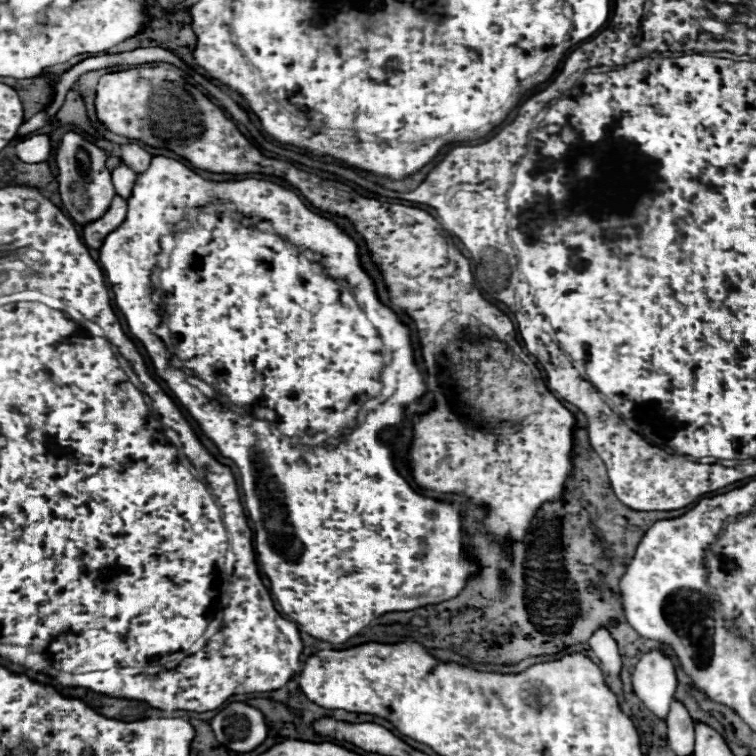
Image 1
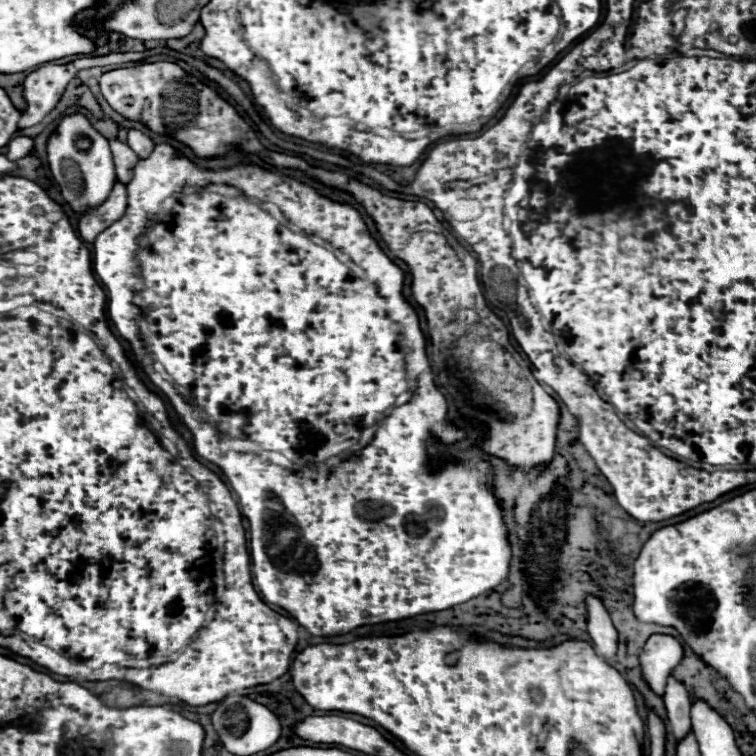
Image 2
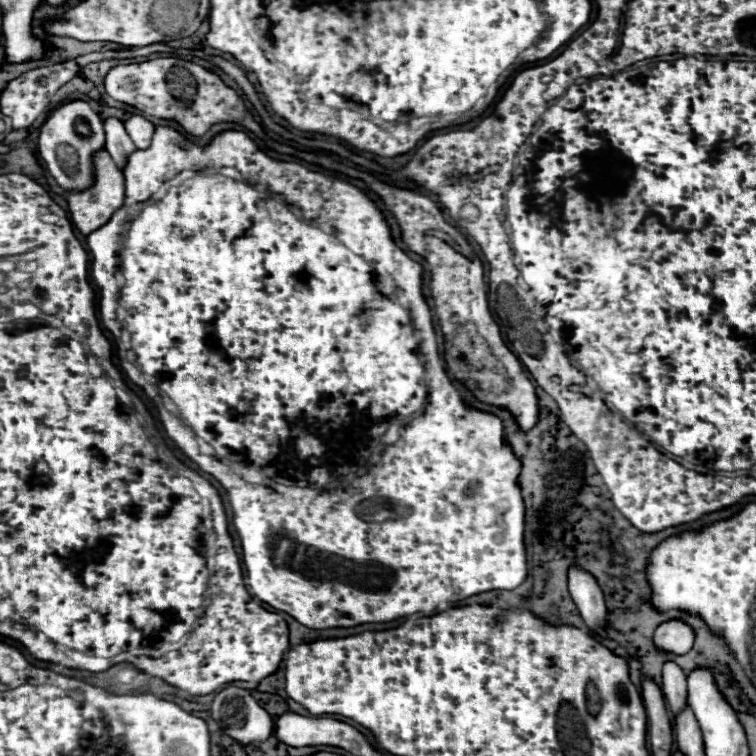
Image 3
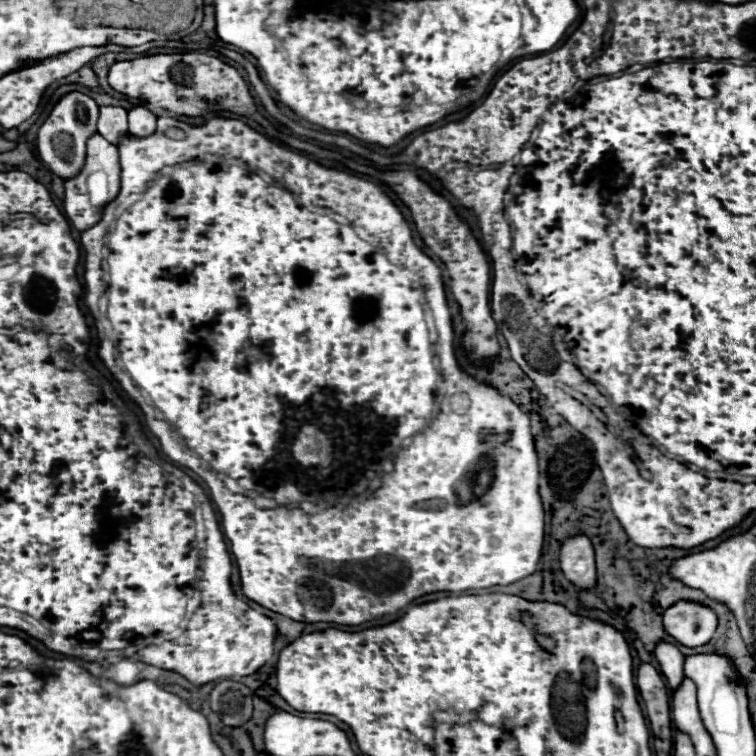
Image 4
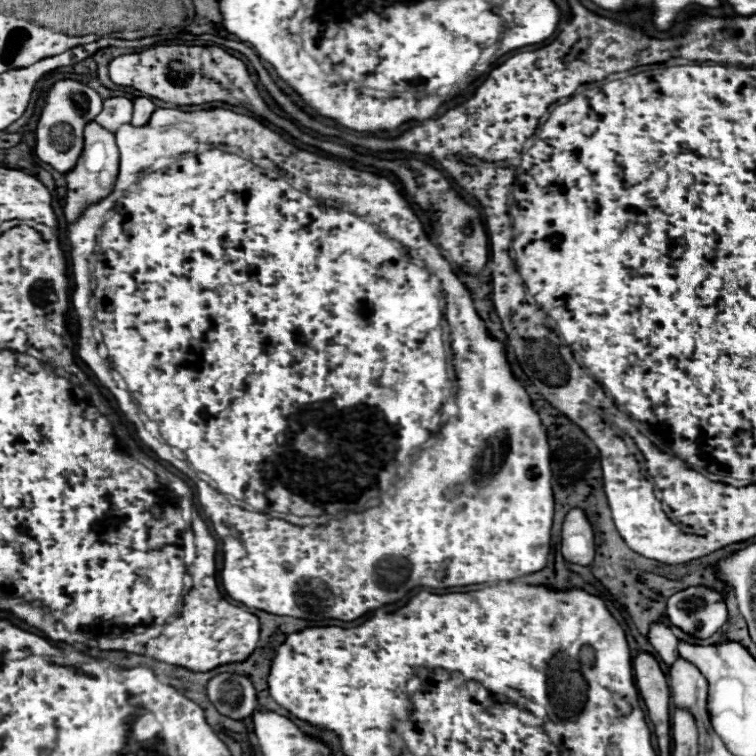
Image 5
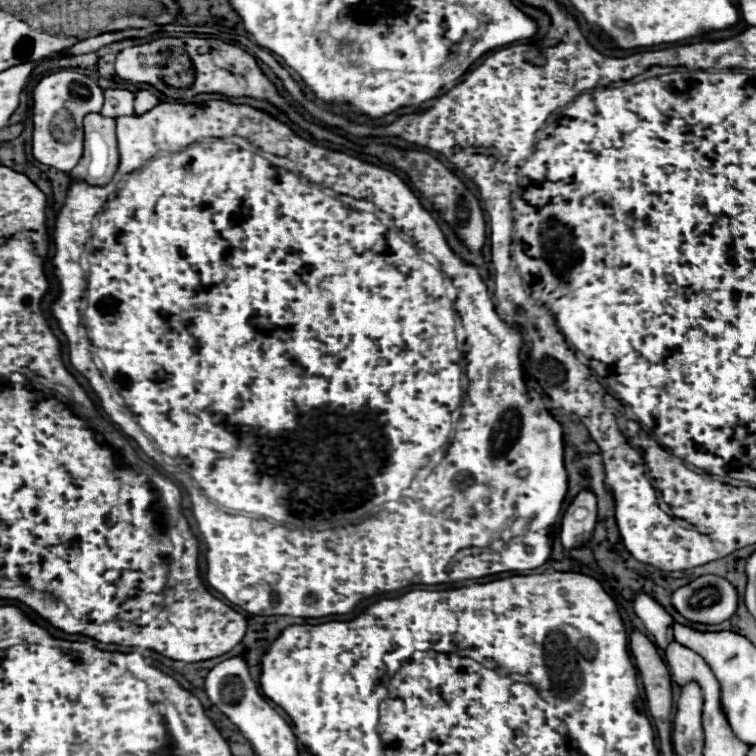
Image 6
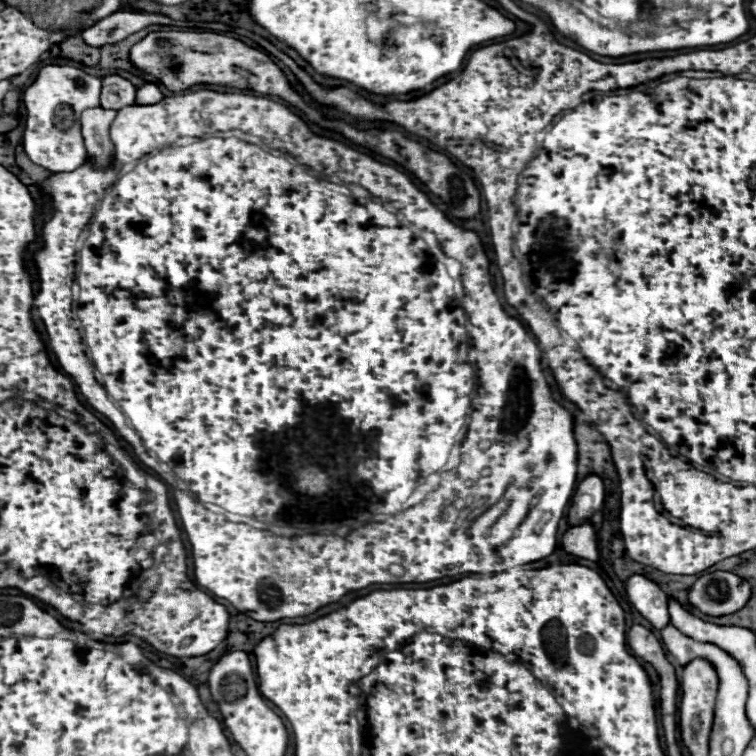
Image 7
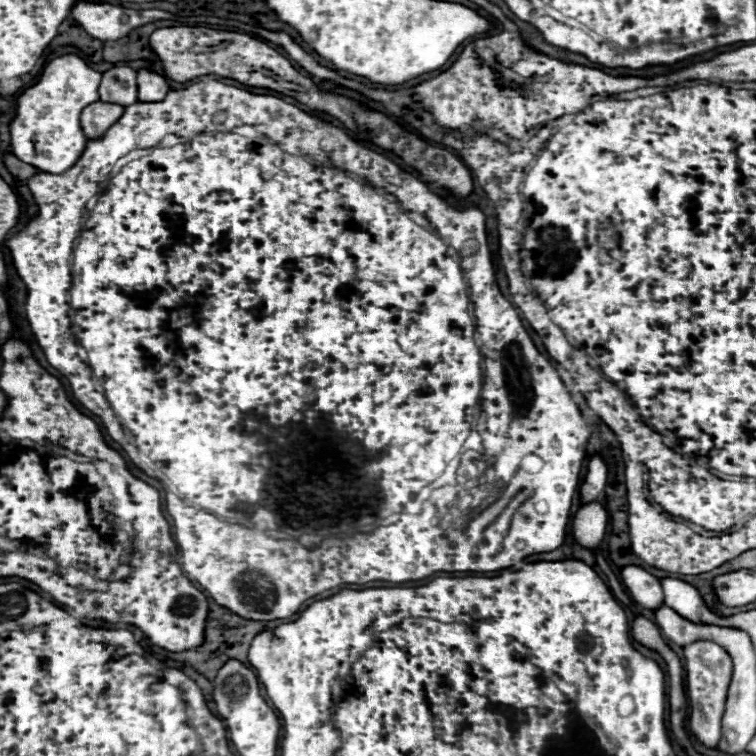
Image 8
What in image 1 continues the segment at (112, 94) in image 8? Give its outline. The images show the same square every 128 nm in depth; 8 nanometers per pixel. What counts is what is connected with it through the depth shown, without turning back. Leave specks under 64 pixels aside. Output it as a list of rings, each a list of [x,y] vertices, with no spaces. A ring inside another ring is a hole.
[[[120,160],[120,164],[112,170],[112,184],[116,194],[120,194],[122,198],[130,198],[134,182],[136,182],[136,172]]]

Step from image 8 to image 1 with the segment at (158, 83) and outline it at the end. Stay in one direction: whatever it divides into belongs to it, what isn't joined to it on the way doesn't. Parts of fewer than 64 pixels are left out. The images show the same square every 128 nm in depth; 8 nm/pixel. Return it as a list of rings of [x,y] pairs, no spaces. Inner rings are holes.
[[[124,144],[124,146],[122,146],[122,160],[124,160],[132,170],[136,170],[136,174],[140,174],[140,172],[144,172],[144,170],[150,166],[152,154],[146,152],[140,144]]]

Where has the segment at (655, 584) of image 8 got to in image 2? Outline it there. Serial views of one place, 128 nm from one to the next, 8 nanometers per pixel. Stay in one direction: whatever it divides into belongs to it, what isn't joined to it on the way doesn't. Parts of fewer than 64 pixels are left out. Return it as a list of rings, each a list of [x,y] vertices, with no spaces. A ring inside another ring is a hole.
[[[674,676],[666,680],[664,704],[666,704],[670,734],[676,740],[684,738],[686,732],[690,730],[690,692]]]

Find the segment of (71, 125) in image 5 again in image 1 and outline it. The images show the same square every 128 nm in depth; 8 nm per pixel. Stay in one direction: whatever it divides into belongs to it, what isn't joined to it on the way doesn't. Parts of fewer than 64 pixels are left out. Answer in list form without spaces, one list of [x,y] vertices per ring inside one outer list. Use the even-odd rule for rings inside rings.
[[[66,132],[56,148],[60,198],[68,216],[78,224],[98,220],[108,210],[110,200],[116,194],[112,186],[112,172],[106,168],[106,160],[108,160],[108,152],[88,142],[78,132]]]

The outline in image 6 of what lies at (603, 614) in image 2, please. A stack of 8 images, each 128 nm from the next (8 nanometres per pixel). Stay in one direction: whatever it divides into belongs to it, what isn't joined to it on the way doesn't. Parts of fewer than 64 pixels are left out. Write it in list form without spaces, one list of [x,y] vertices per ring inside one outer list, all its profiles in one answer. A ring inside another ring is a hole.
[[[592,490],[578,492],[578,496],[572,500],[572,504],[568,506],[562,518],[562,526],[560,526],[562,546],[566,550],[584,546],[594,530],[596,516],[598,516],[596,494]]]

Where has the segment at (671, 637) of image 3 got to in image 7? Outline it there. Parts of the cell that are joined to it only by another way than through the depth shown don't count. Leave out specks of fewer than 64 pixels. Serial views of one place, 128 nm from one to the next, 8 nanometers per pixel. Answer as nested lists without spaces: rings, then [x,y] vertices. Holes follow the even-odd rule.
[[[712,572],[694,582],[688,600],[704,614],[724,616],[742,610],[750,596],[752,586],[744,578],[738,578],[730,572]]]

